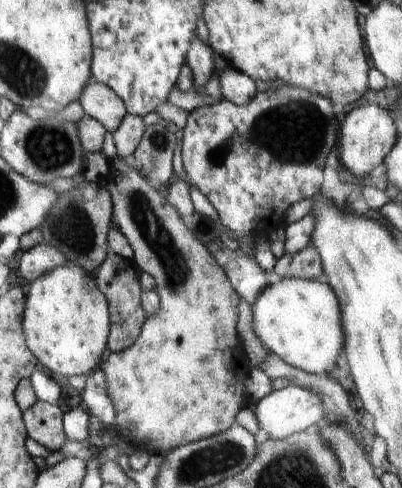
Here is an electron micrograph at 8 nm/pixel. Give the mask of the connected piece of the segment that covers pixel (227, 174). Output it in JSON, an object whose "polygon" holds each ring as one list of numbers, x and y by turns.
{"polygon":[[276,88,258,92,246,106,234,106,228,100,222,100,189,112,182,139,184,170,214,206,227,233,250,235,252,230,258,230,260,222,268,222,270,226,274,214,280,214,282,220,295,202,319,196,326,156,333,150,338,137,339,125,332,106,328,98,304,92,304,88]]}

